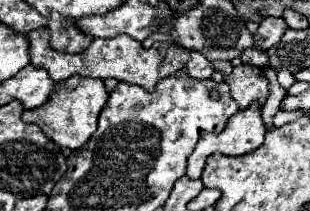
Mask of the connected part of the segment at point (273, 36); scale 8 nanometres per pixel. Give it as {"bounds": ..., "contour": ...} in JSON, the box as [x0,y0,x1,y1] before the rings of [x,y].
{"bounds":[254,17,288,51],"contour":[[[266,17],[260,23],[260,27],[258,27],[256,35],[254,35],[254,47],[262,49],[262,51],[270,49],[272,45],[276,45],[282,39],[286,29],[288,29],[288,25],[284,23],[282,17]]]}

